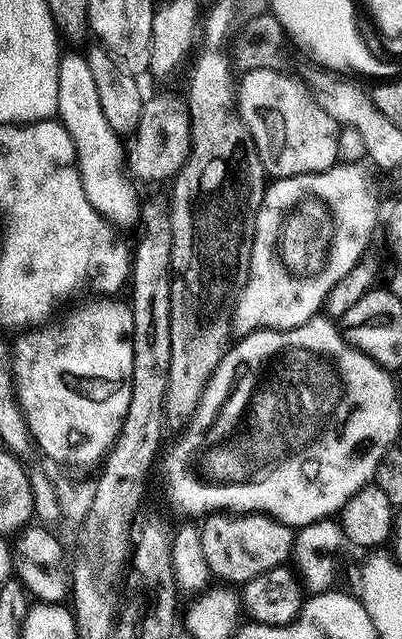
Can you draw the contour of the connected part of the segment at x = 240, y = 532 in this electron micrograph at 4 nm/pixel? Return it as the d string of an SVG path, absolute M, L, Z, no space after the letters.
M208 514L200 524L202 550L206 554L206 566L210 566L217 581L232 586L242 586L266 570L287 565L292 555L293 529L263 514Z

